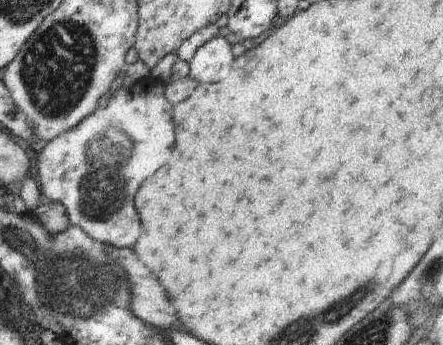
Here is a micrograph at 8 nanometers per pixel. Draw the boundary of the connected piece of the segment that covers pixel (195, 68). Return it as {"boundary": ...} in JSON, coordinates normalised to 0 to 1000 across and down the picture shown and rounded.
{"boundary":[[[483,107],[458,128],[427,180],[427,223],[449,246],[503,232],[521,206],[528,159],[503,107]]]}

